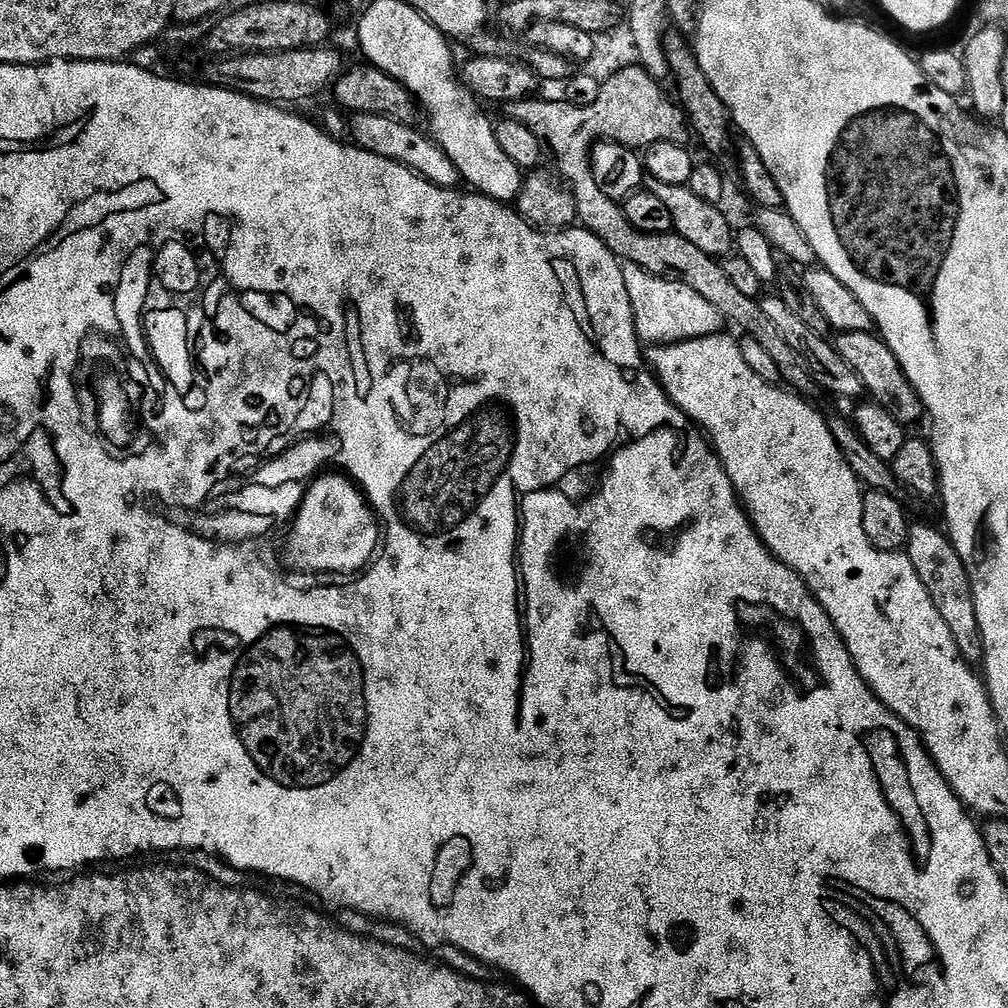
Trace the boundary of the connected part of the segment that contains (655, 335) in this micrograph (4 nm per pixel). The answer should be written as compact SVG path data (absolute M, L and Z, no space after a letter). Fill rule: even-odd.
M624 264L626 278L626 294L630 294L630 306L636 319L636 334L645 345L652 346L657 342L670 344L677 340L693 340L703 336L715 336L725 327L726 321L702 294L690 290L682 282L674 282L666 278L658 278L642 266Z

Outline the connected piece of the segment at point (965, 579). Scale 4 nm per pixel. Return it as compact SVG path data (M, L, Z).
M913 523L908 530L906 554L910 562L914 562L914 570L918 570L918 578L922 578L922 586L926 586L926 594L934 598L934 606L938 606L938 614L942 614L942 622L950 626L950 634L954 634L954 642L958 650L969 664L976 666L983 661L984 643L980 637L978 618L972 605L972 583L962 566L962 558L958 558L954 550L952 541L939 527L937 528L932 524Z

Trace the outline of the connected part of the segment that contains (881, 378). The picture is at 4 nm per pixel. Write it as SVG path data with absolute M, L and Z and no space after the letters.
M841 332L835 339L836 352L842 356L842 362L846 362L846 366L850 366L854 374L858 374L858 378L864 383L865 393L875 403L883 406L898 423L911 426L916 419L924 416L920 399L910 386L900 363L879 335L872 332Z

